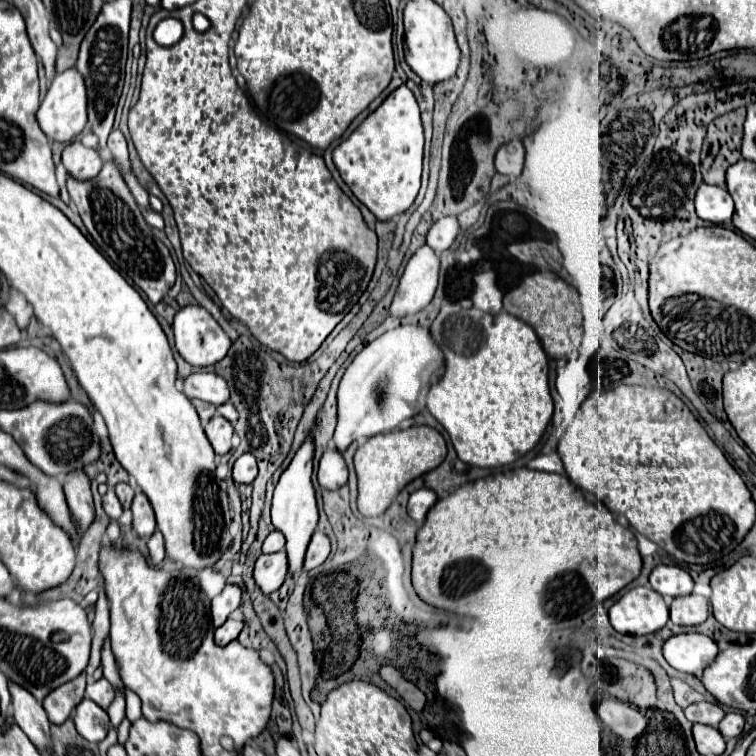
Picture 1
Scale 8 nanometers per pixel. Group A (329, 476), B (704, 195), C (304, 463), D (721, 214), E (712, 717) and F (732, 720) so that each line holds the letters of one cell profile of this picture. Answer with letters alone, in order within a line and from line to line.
A
B D
C
E
F

